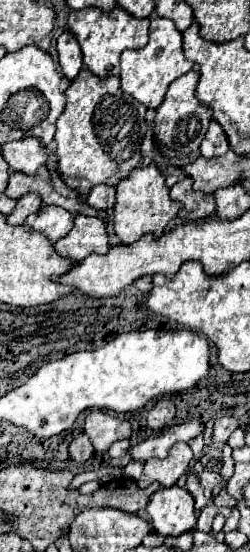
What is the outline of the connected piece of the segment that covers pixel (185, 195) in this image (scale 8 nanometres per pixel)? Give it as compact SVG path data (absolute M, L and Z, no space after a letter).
M184 177L174 187L170 187L170 197L174 201L182 203L182 209L178 211L178 217L184 223L204 219L204 217L208 217L216 209L214 195L212 193L194 191L190 177Z

